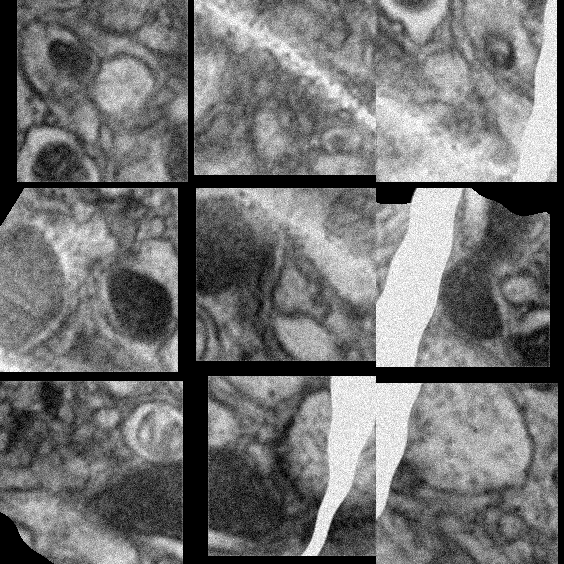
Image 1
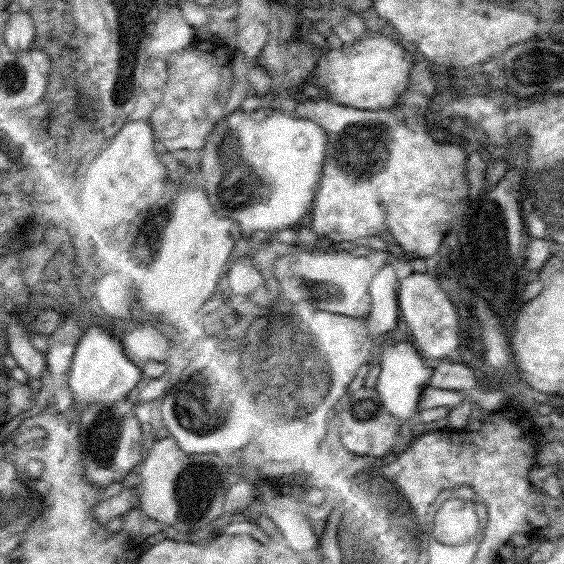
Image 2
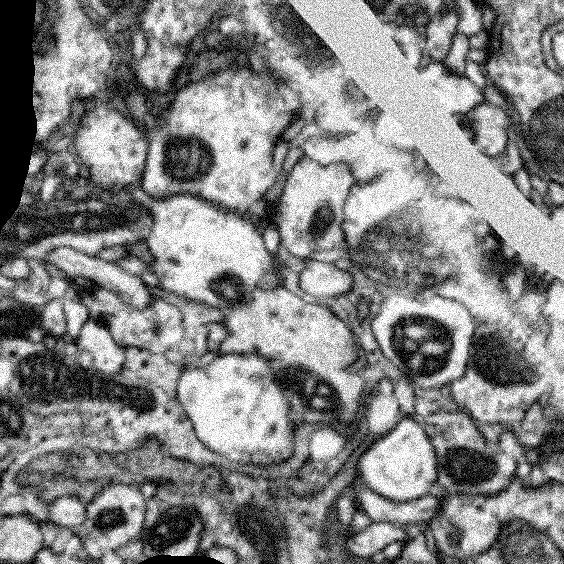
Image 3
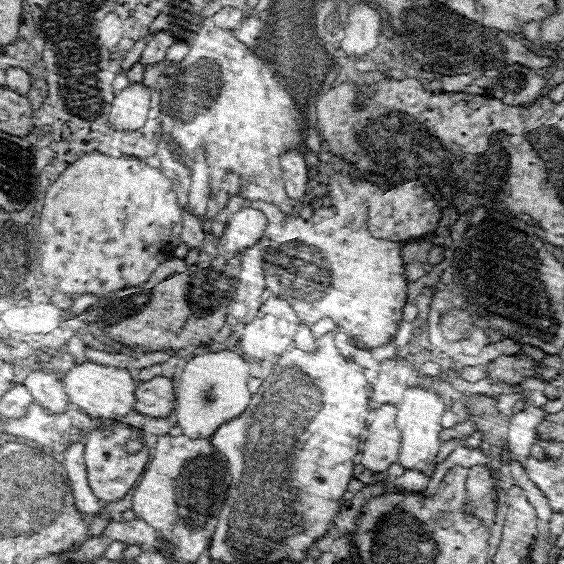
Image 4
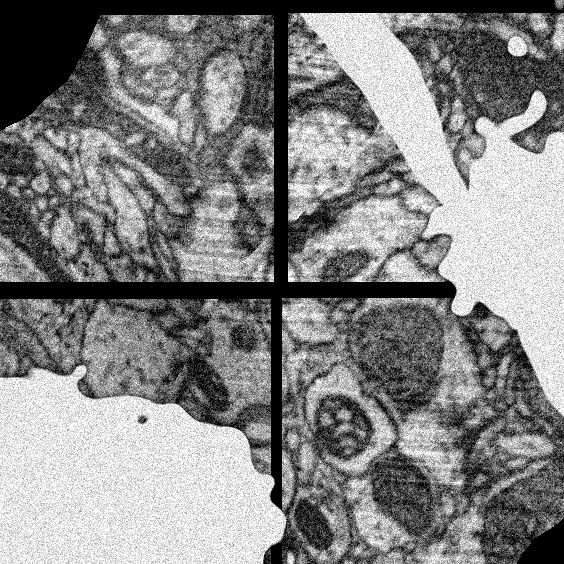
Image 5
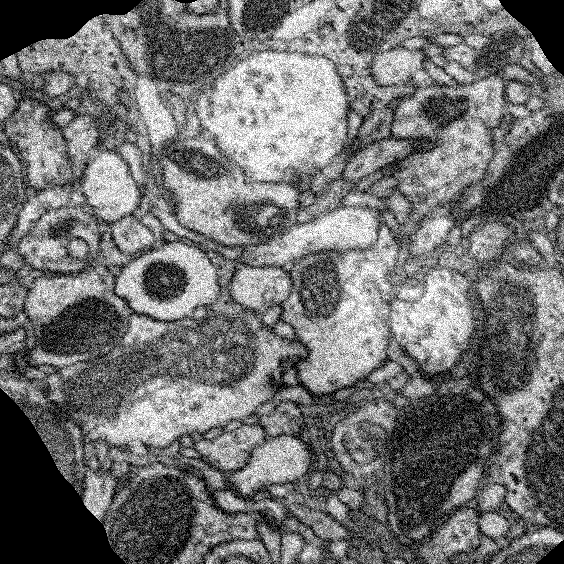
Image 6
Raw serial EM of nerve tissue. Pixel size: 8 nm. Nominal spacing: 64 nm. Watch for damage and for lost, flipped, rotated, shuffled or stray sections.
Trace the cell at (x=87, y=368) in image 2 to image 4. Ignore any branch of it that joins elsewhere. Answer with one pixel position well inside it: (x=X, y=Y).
(x=100, y=391)

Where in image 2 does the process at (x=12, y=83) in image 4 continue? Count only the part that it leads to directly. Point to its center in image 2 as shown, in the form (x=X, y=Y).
(x=19, y=29)

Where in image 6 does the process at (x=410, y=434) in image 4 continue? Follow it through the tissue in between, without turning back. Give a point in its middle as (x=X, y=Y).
(x=278, y=461)

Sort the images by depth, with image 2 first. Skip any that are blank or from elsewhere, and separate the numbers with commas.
2, 3, 5, 1, 6, 4

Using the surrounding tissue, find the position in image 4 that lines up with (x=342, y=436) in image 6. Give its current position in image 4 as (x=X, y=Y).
(x=439, y=340)

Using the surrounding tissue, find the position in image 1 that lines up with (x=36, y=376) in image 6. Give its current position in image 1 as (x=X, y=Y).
(x=80, y=276)

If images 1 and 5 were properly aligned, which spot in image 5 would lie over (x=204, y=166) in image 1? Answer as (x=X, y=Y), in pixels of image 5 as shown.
(x=306, y=75)

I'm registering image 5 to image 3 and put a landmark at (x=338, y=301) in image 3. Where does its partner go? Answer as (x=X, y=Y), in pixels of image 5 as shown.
(x=297, y=343)

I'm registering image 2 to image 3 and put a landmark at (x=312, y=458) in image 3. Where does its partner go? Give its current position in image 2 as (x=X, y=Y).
(x=96, y=283)

